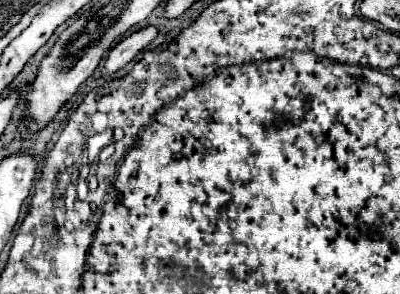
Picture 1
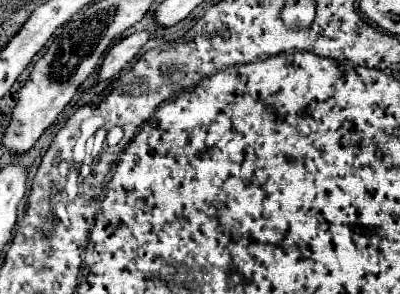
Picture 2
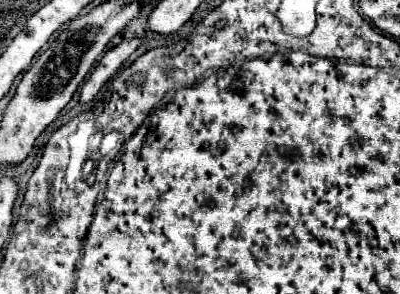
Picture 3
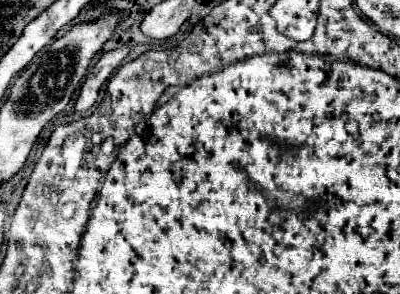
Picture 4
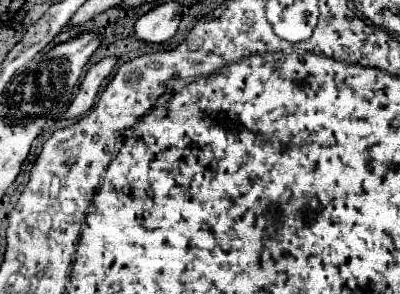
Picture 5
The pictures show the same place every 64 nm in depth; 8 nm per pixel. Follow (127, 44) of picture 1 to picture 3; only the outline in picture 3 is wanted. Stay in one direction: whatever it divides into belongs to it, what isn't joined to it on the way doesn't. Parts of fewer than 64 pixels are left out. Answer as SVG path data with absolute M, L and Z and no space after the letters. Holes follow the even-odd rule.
M130 38L130 40L124 40L120 42L118 46L114 46L112 50L108 50L102 60L98 62L96 70L92 72L90 80L82 86L82 92L80 92L80 102L90 102L98 90L102 88L104 82L108 82L120 68L122 64L130 58L130 54L140 46L140 38Z

